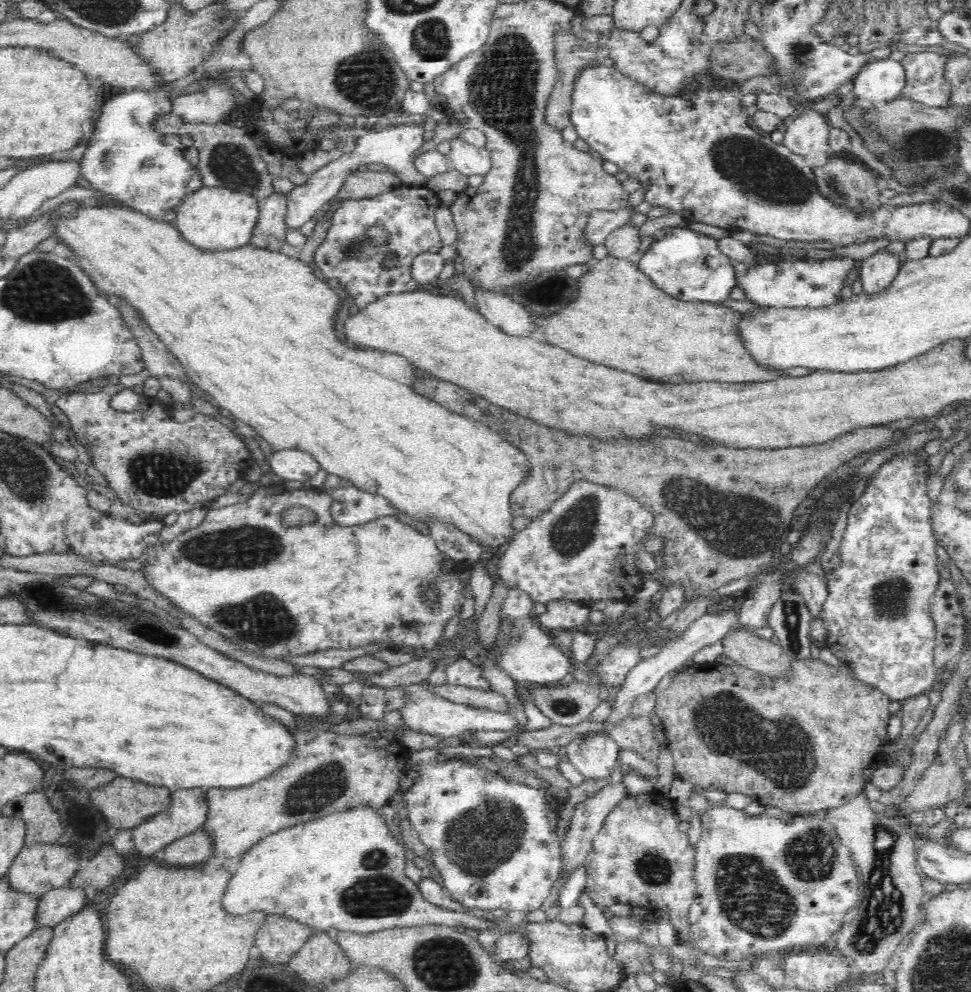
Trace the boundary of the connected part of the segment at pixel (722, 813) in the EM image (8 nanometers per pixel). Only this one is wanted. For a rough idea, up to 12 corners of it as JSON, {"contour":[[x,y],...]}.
{"contour":[[701,814],[691,943],[822,948],[862,900],[823,814]]}

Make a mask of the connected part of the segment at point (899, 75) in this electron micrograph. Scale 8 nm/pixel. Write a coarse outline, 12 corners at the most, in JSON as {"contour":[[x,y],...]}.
{"contour":[[876,56],[853,78],[853,94],[874,105],[906,86],[901,61]]}

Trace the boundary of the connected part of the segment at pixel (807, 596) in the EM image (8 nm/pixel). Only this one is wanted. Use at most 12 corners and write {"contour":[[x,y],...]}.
{"contour":[[804,570],[790,588],[807,602],[813,618],[828,596],[826,580]]}

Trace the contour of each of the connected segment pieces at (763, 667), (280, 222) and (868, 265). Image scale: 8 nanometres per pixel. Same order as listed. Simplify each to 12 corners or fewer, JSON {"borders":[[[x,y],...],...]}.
{"borders":[[[740,629],[722,654],[736,665],[782,678],[792,662],[780,643]],[[287,195],[259,199],[250,245],[281,251],[286,244]],[[887,246],[862,261],[864,293],[890,287],[900,267]]]}

